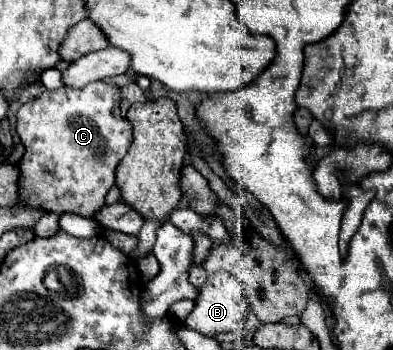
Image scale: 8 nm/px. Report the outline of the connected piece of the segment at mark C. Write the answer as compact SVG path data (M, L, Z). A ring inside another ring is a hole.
M93 81L93 83L89 83L87 87L83 87L79 91L65 89L65 87L61 87L57 91L45 91L43 95L39 95L37 99L31 99L29 103L25 103L19 109L19 113L17 113L17 135L21 137L21 143L25 147L25 153L23 153L21 161L19 161L19 169L21 169L21 197L25 197L25 207L55 213L55 215L75 213L75 215L91 217L93 213L97 213L95 209L105 205L105 195L115 185L115 167L125 157L125 153L129 151L129 145L131 145L131 123L127 119L113 117L113 105L119 99L119 95L121 95L121 89L117 85L109 85L109 83L103 83L103 81Z

